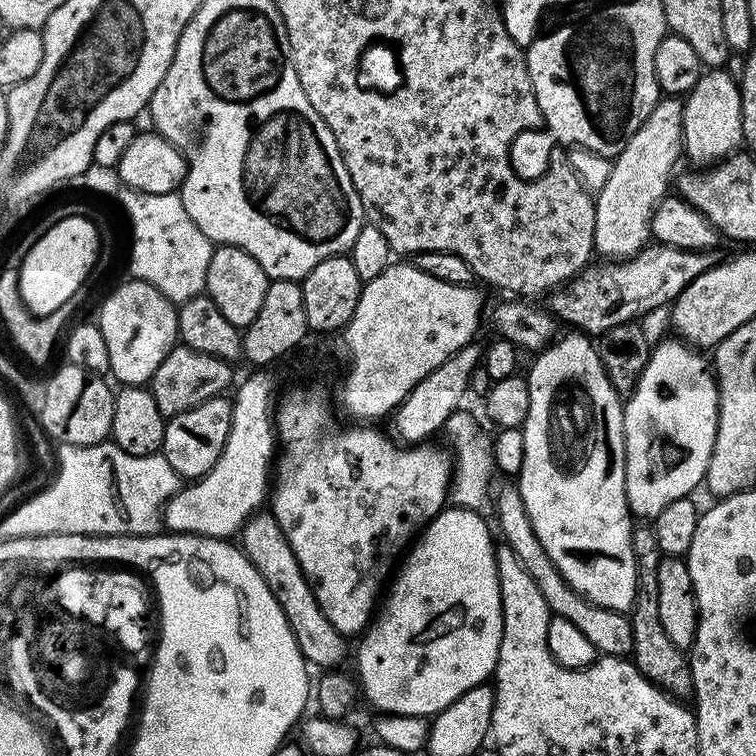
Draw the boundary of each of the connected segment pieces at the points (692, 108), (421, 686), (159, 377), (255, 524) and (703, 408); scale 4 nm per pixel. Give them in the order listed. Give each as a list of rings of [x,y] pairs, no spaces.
[[[723,70],[705,71],[684,100],[683,151],[690,159],[697,160],[700,163],[697,165],[708,166],[733,155],[743,144],[742,102],[740,101],[739,83],[734,78],[730,78],[729,74]]]
[[[448,506],[443,512],[436,515],[427,526],[419,533],[418,539],[407,549],[403,557],[404,565],[395,573],[391,581],[392,593],[383,597],[374,619],[369,623],[366,631],[363,633],[364,641],[360,644],[360,653],[355,653],[354,664],[360,671],[358,675],[358,684],[362,689],[362,696],[369,700],[380,714],[391,714],[394,716],[423,716],[431,718],[437,712],[442,711],[450,702],[454,702],[466,690],[474,686],[485,683],[495,673],[496,663],[498,662],[498,646],[502,642],[502,594],[500,593],[500,583],[498,582],[498,570],[496,569],[496,549],[497,545],[492,544],[492,532],[488,529],[488,520],[477,512],[470,509]]]
[[[173,346],[168,349],[166,358],[154,370],[150,381],[150,391],[158,410],[167,418],[177,416],[210,398],[227,393],[233,387],[233,365],[227,360],[202,354],[187,346]]]
[[[261,510],[249,516],[238,533],[238,544],[254,570],[262,574],[262,582],[270,586],[270,594],[278,598],[278,606],[282,606],[282,614],[286,614],[286,622],[305,661],[312,666],[317,664],[320,670],[343,669],[344,663],[350,660],[349,641],[334,630],[326,614],[322,614],[318,598],[314,598],[310,582],[306,574],[302,574],[302,566],[298,566],[298,558],[294,558],[294,550],[290,550],[290,542],[286,542],[286,534],[282,534],[282,526],[278,526],[271,511]]]
[[[665,338],[659,345],[653,347],[649,354],[649,362],[645,369],[642,370],[641,377],[638,378],[636,388],[633,389],[631,395],[627,397],[624,404],[624,453],[626,454],[626,498],[628,499],[628,511],[633,517],[642,519],[644,522],[655,521],[658,514],[662,514],[662,510],[666,510],[666,506],[670,506],[670,502],[678,502],[679,500],[691,497],[692,491],[696,487],[705,483],[708,474],[708,463],[710,462],[710,454],[714,450],[714,438],[716,437],[716,419],[718,418],[718,381],[714,375],[713,369],[700,356],[701,353],[695,347],[689,346],[676,338]]]

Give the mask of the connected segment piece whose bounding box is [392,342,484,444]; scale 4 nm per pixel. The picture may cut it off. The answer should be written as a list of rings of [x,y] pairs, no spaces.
[[[473,342],[467,344],[462,350],[456,351],[442,366],[436,367],[435,370],[428,374],[426,378],[411,391],[411,394],[404,399],[403,403],[399,405],[393,413],[392,419],[394,419],[394,428],[401,437],[398,437],[401,441],[408,444],[420,444],[432,437],[430,435],[434,432],[440,432],[445,427],[446,420],[463,403],[461,400],[464,394],[467,395],[469,391],[473,370],[478,367],[483,359],[483,347],[481,346],[480,348],[478,345],[479,343]]]

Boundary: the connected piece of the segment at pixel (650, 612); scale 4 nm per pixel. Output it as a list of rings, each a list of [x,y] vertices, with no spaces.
[[[636,526],[632,530],[632,549],[636,555],[636,601],[630,609],[632,621],[632,651],[634,663],[645,678],[657,684],[663,692],[677,698],[688,698],[693,695],[692,665],[685,649],[674,646],[658,622],[658,566],[662,553],[658,546],[656,529],[652,526]]]

